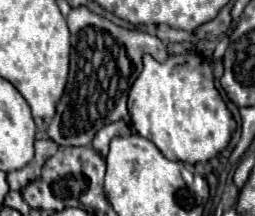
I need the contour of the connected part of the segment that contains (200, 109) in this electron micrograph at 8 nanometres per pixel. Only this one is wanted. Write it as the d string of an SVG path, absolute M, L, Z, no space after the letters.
M186 52L186 54L172 54L164 62L158 62L152 56L144 54L142 64L144 68L128 94L128 112L132 118L134 130L142 138L154 142L158 150L168 160L174 160L174 162L198 164L218 156L228 146L232 134L236 132L236 120L214 86L214 74L212 74L210 62L198 52Z

